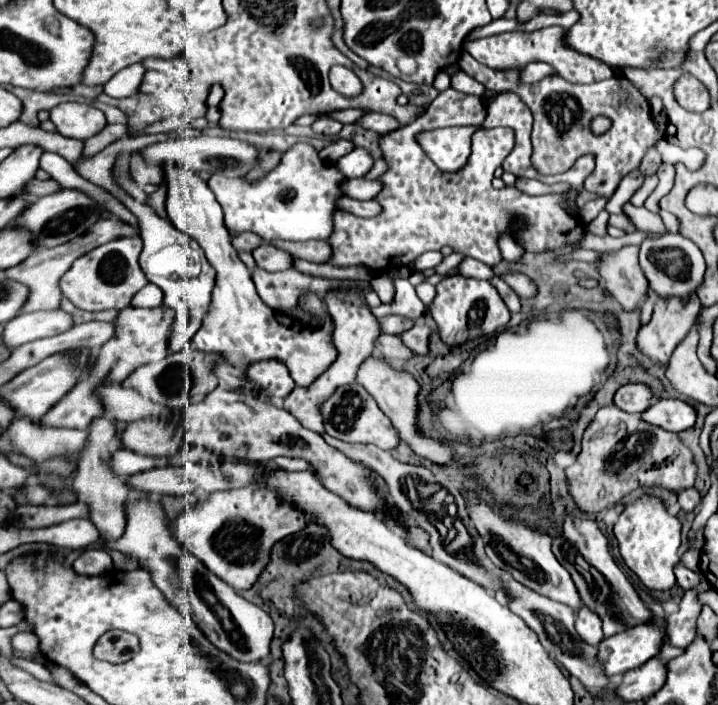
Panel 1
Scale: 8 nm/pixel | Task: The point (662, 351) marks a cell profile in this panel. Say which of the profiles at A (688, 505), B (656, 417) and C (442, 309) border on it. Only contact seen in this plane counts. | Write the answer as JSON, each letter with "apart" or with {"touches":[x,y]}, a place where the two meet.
{"A":"apart","B":"apart","C":"apart"}

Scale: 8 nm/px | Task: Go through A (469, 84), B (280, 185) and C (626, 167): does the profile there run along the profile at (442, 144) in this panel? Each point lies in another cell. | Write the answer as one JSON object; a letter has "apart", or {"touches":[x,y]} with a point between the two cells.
{"A":{"touches":[465,92]},"B":{"touches":[332,224]},"C":{"touches":[531,143]}}

